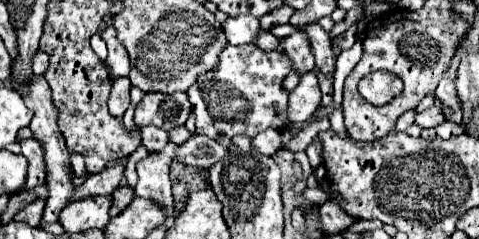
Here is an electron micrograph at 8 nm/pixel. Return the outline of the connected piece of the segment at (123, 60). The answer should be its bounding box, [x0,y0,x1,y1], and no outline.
[102,27,130,77]

